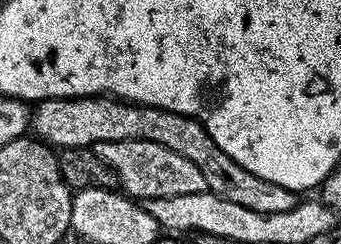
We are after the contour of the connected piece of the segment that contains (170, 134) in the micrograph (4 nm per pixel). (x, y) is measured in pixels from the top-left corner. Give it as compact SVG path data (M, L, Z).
M88 95L82 99L43 99L36 104L31 115L31 131L43 143L54 149L67 147L89 147L103 141L155 141L175 149L179 157L187 157L199 173L203 173L206 188L219 197L235 201L235 205L247 205L247 209L283 213L299 201L298 192L274 187L267 181L247 173L240 167L203 129L197 119L179 113L171 113L159 107L141 107L138 103L127 103L107 95Z

